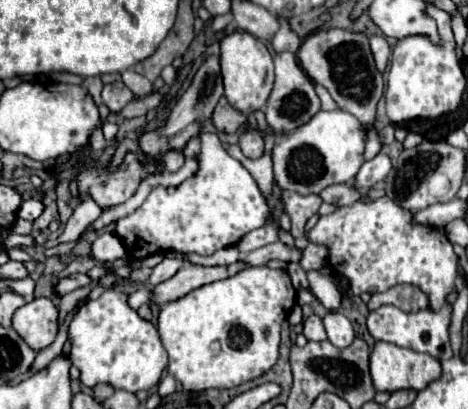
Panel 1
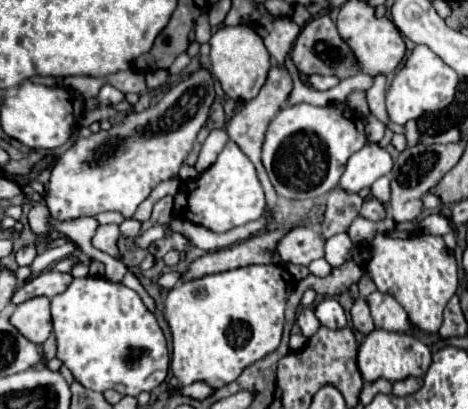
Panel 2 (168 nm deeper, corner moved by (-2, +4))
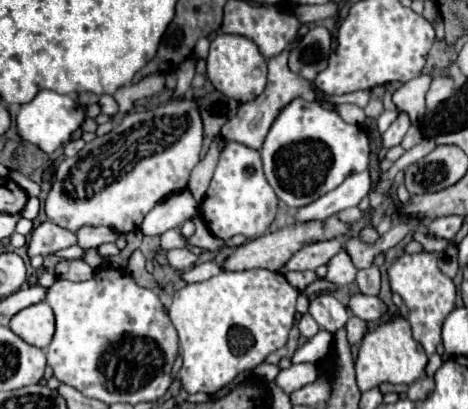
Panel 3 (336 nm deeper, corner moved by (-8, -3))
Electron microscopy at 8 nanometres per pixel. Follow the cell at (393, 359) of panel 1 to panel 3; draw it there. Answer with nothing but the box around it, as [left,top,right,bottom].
[356,317,428,391]

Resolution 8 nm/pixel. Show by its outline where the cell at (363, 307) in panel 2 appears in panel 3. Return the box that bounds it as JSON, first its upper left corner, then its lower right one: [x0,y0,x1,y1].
[346,315,368,345]

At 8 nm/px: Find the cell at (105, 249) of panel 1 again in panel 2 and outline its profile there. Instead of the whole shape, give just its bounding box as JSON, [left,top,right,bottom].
[120,218,142,236]

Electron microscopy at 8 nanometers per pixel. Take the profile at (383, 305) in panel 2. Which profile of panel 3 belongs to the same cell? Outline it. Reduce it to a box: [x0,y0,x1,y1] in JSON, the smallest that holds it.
[350,295,388,321]

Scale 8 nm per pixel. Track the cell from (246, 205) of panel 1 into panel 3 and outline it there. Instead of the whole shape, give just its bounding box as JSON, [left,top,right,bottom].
[202,141,278,241]

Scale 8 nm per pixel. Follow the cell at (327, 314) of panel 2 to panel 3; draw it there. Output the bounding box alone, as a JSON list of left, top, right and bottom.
[308,293,348,333]

